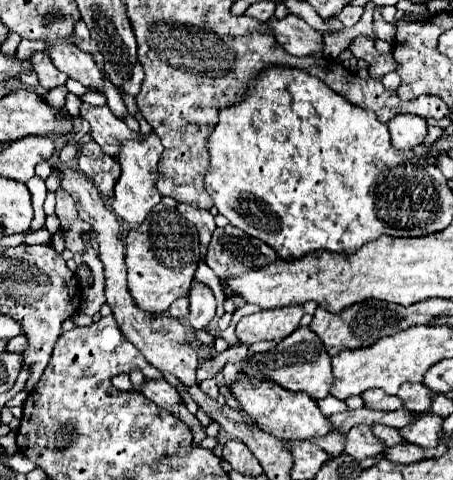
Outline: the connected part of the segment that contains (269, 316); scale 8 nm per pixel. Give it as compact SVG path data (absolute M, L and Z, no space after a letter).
M303 306L255 312L241 318L241 322L237 324L237 338L241 344L253 344L261 340L279 342L297 330L303 314Z

